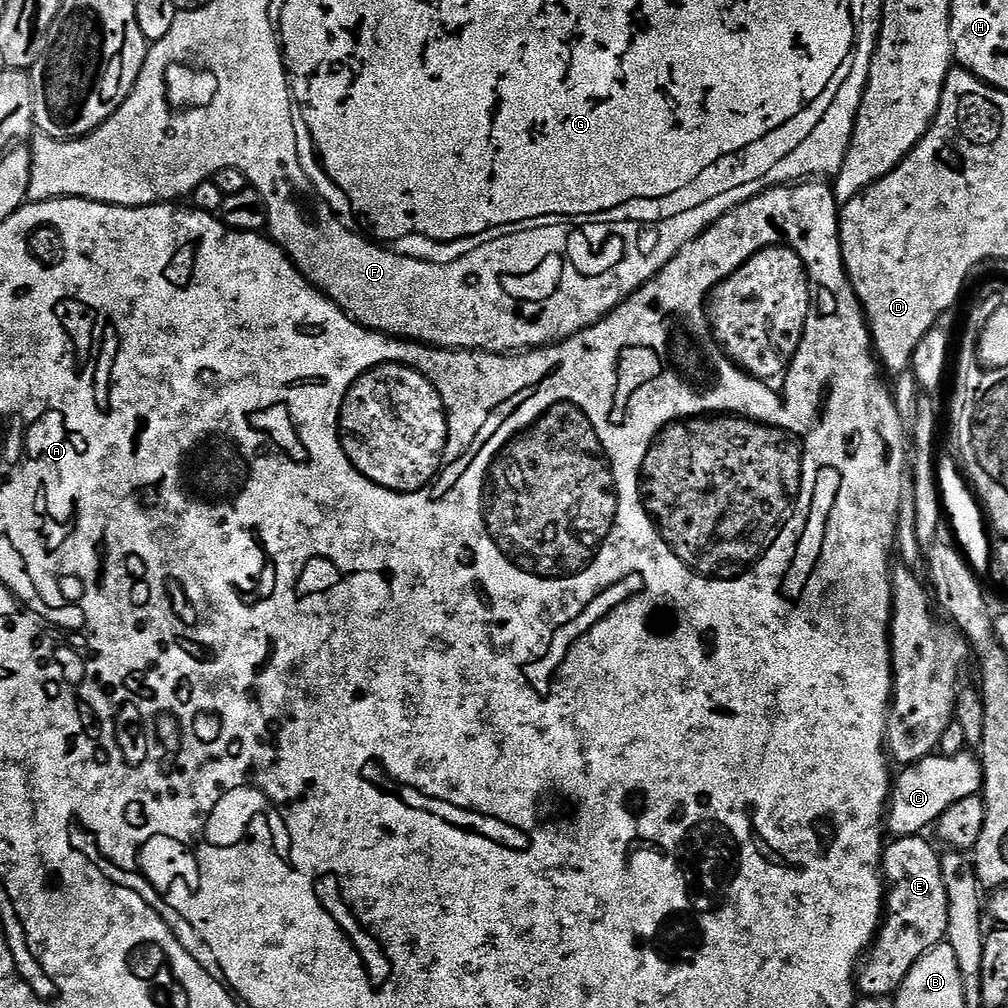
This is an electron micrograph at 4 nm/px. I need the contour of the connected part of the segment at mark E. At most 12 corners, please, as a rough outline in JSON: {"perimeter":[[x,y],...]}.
{"perimeter":[[923,835],[882,853],[886,915],[858,972],[891,997],[945,943],[942,856]]}

